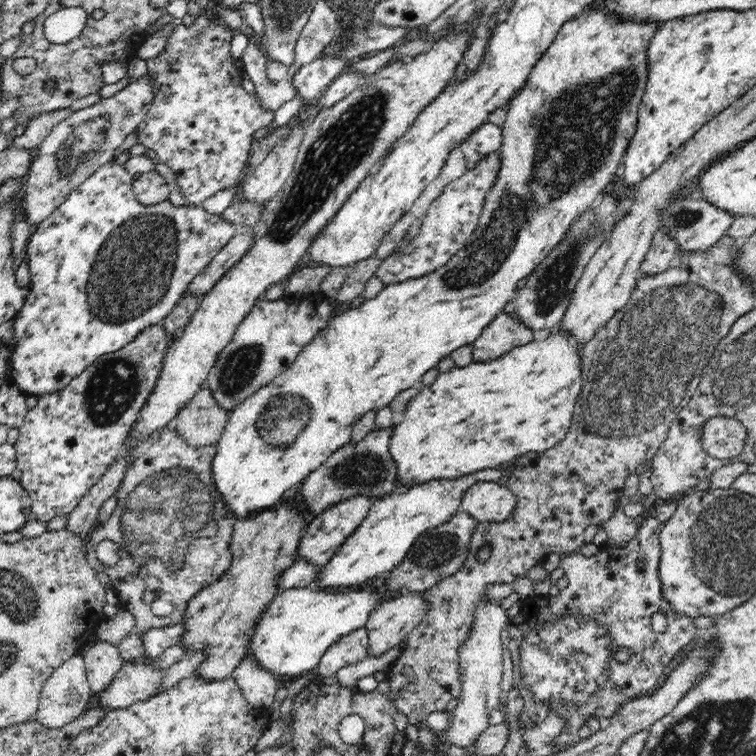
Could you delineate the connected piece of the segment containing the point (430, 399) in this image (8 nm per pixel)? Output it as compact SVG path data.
M553 328L549 336L542 341L528 342L524 346L516 346L510 352L502 354L496 360L486 362L472 362L468 366L462 368L453 367L447 372L440 373L433 384L427 387L420 387L419 393L411 398L406 405L404 412L404 420L392 428L392 438L390 438L390 455L394 459L396 481L402 486L422 485L426 482L436 480L453 480L461 478L465 474L478 472L478 470L492 469L500 467L501 464L514 461L519 455L527 453L534 454L544 452L559 444L570 430L572 426L572 418L574 418L574 407L582 388L581 379L581 355L582 344L573 342L573 336L567 336L567 332L563 332L561 328Z

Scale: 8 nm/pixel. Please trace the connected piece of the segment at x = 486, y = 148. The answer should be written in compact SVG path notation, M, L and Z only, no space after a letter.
M489 121L476 128L459 147L464 154L466 169L475 167L475 164L487 154L498 151L502 140L502 129Z

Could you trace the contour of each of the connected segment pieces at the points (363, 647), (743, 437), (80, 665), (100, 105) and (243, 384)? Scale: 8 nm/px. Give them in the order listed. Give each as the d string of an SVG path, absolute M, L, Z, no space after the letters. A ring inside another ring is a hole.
M365 627L353 630L350 634L342 635L322 655L313 674L326 677L336 675L340 668L366 658L368 645Z
M715 417L703 425L701 442L706 453L718 460L738 457L747 443L748 432L736 419Z
M80 654L66 660L62 666L54 670L41 686L40 703L32 720L46 728L62 728L62 726L70 724L70 722L82 716L94 700L94 693L87 680L85 660Z
M148 72L137 82L128 84L113 96L98 100L92 106L74 111L59 122L33 151L29 171L23 178L22 205L24 220L37 226L60 206L66 197L106 162L112 161L116 148L147 115L156 85Z
M323 294L268 300L258 299L237 326L233 339L220 352L205 385L224 410L230 412L251 394L272 382L296 360L299 352L326 328L334 305Z

